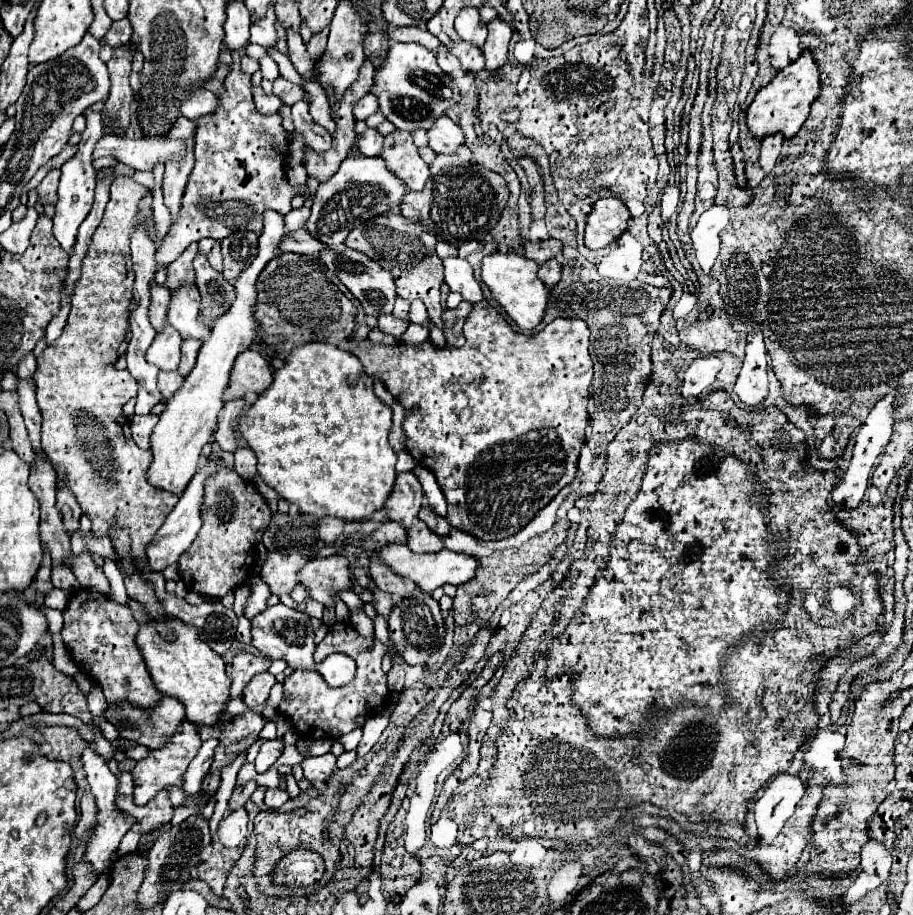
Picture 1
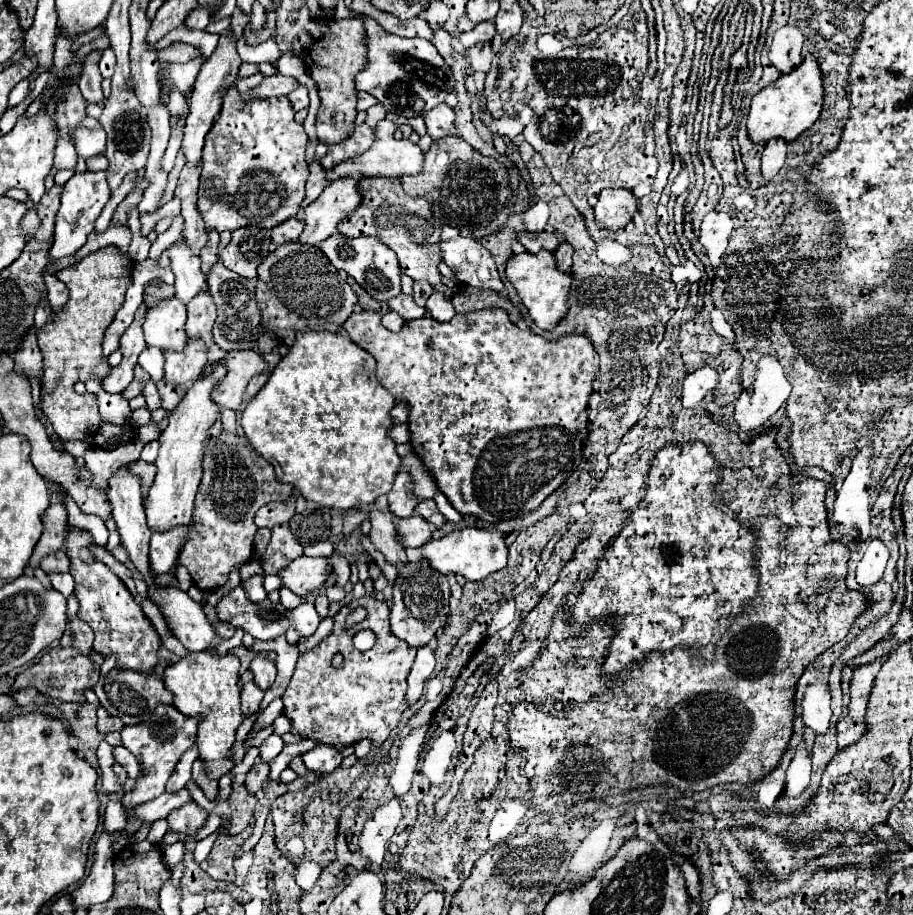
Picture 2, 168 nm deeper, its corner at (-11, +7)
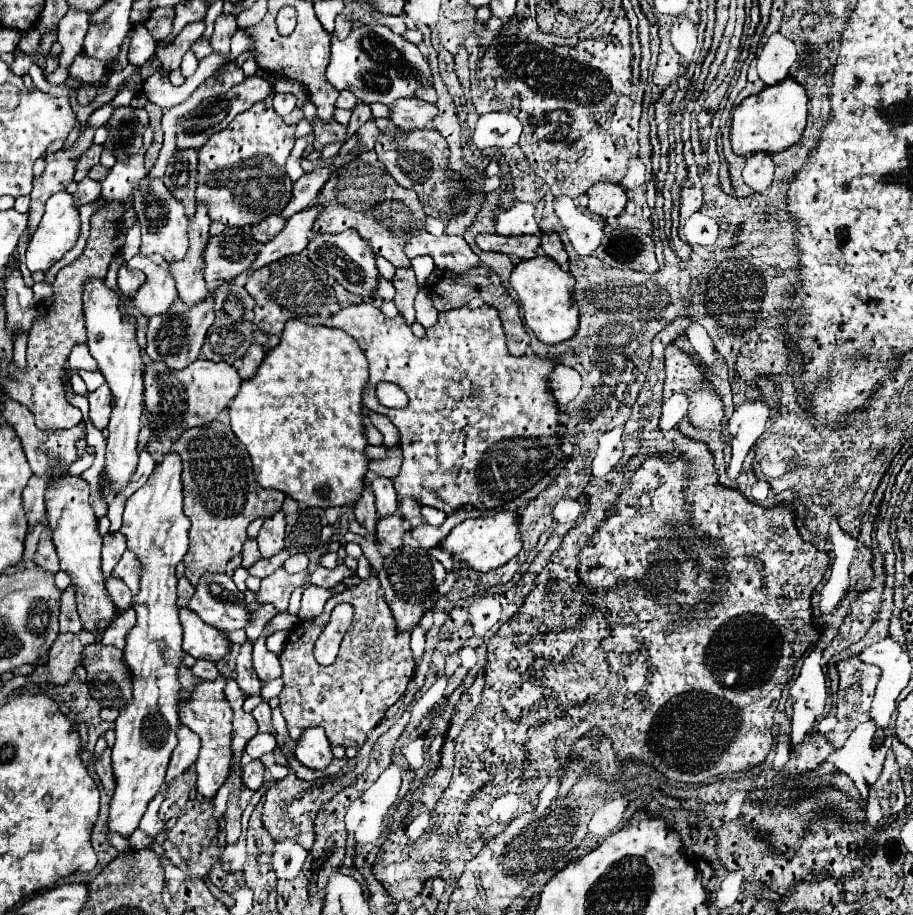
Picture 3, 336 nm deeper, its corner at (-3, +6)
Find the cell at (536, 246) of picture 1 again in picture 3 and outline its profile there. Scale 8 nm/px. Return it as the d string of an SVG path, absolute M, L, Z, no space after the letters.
M478 234L476 244L482 250L494 250L502 254L514 254L522 260L534 258L540 246L538 236L500 236L500 234Z

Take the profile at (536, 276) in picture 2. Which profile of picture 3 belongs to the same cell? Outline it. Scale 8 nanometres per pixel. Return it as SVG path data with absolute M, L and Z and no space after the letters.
M534 256L532 260L522 260L514 266L510 274L510 286L520 298L526 324L540 342L558 344L572 338L578 328L578 306L572 298L574 276L570 272L564 272L548 256Z

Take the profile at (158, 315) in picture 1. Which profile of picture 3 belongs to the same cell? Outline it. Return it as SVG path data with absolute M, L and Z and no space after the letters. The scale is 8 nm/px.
M124 264L118 270L118 286L120 286L124 296L136 294L144 282L146 282L146 274L144 272L138 272L138 270L130 270L128 272L128 268L124 268Z

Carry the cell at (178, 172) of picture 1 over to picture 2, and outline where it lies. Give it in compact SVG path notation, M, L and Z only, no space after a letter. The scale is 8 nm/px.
M228 31L226 35L220 35L220 41L218 41L218 47L216 51L204 61L202 69L200 69L200 75L196 77L196 83L194 83L194 93L188 101L190 105L190 113L188 113L188 119L186 119L186 129L184 129L184 141L182 141L182 149L184 149L184 155L186 155L186 161L194 161L194 163L200 163L202 159L202 147L204 147L204 137L206 133L210 131L210 127L214 125L214 119L216 115L220 113L220 107L222 107L222 93L234 85L236 77L238 77L238 69L240 69L240 57L236 53L236 37L232 35L232 31Z

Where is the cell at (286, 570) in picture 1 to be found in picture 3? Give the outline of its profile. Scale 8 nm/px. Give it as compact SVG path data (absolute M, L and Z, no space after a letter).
M282 512L266 518L266 522L264 522L264 526L260 528L260 534L258 534L258 546L260 546L262 558L272 558L274 554L278 554L286 548L284 528L286 528L286 522L284 522Z

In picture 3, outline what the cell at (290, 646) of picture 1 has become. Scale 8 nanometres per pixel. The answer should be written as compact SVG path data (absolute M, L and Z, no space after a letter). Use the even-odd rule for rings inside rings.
M206 574L200 586L196 586L188 608L222 632L240 630L252 620L252 610L244 604L244 592L240 592L226 574ZM212 584L220 586L220 594L210 590Z

